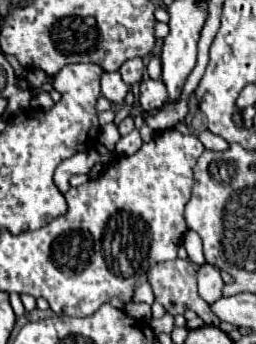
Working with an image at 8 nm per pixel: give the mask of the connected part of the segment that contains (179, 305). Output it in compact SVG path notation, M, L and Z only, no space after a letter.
M162 261L148 271L148 283L152 285L156 301L170 315L184 315L186 309L192 309L206 325L220 325L220 319L212 313L210 305L198 297L196 265L192 261Z

